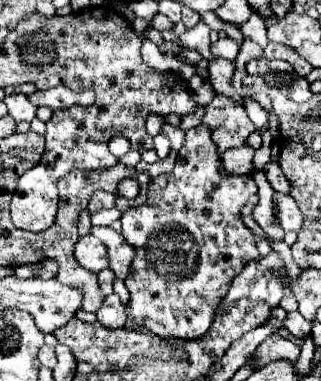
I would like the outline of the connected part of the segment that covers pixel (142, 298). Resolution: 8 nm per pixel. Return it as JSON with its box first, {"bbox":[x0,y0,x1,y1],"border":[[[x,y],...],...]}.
{"bbox":[122,125,260,339],"border":[[[198,125],[186,131],[174,169],[150,181],[148,201],[144,205],[122,211],[122,235],[136,251],[130,273],[134,283],[126,283],[130,291],[128,317],[164,339],[200,339],[212,325],[214,311],[226,297],[232,279],[248,261],[260,257],[252,231],[240,219],[242,207],[256,193],[258,185],[250,175],[232,175],[222,169],[208,127]]]}

